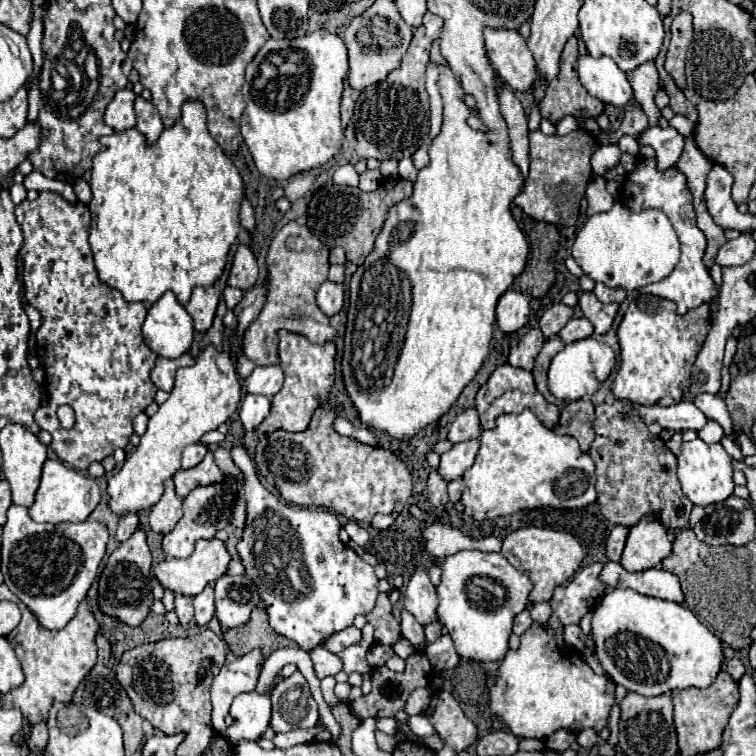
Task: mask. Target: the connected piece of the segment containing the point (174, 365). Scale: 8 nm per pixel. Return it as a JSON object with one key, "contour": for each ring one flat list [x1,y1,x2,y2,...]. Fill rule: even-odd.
{"contour":[[184,354,176,360,168,360,168,358,158,358,156,360,156,366,154,370,150,372,150,378,152,382,164,390,164,392,170,392,172,390,172,384,174,384,174,374,178,368,184,368,184,366,192,366,194,360,190,358,190,354]]}

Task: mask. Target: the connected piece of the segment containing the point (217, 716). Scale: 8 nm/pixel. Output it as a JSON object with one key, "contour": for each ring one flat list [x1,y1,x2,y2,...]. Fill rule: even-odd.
{"contour":[[252,650,234,662,222,666,220,674,212,680,210,700,212,700,212,726,216,732,224,732,224,718,228,716,232,700,248,690,254,690,258,684,258,676,264,664,264,656,260,650]]}

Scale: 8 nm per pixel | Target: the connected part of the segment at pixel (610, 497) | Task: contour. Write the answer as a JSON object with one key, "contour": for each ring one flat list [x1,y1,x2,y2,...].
{"contour":[[608,400,596,406,594,420,596,438,590,448,590,458,596,464,596,490,600,512,612,522,632,528,642,516,654,514,668,530,684,530,692,502,684,498,676,478,676,456,664,446,660,436,648,432,644,420,632,414,632,404,626,400]]}

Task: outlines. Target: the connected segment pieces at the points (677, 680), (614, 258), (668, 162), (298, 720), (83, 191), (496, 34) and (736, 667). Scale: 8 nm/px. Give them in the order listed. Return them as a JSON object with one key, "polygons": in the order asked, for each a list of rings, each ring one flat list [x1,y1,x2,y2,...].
{"polygons":[[[614,588,592,614,594,652,604,672,628,692,660,696,676,688,708,688,722,666,722,642,682,604]],[[614,206,610,212,588,218,574,240,572,256,594,282,636,292,642,286,660,282,672,274,680,260,680,244,674,226,662,210,648,208,634,212,628,206]],[[654,126,654,128,646,128,640,134,638,144,652,146,656,150,656,160,658,160,660,170,666,170,668,166,676,166,676,162,682,154,682,148,678,148,680,140,682,140,682,136,672,126,668,126,666,130]],[[296,672,280,682,272,692,272,720,276,732,312,728,318,722,318,706,310,694,306,678]],[[78,178,76,182,74,182,74,192,76,192,76,196,78,196,78,200,82,202,82,204,88,204,90,202,90,186,88,186,88,182,84,182,82,178]],[[484,28,486,54,500,78,518,92,532,90,536,80,536,64,518,30]],[[730,658,730,660,726,660,726,670,728,670,728,674,732,674,734,680,740,680,740,676,744,674,744,664,740,658]]]}

